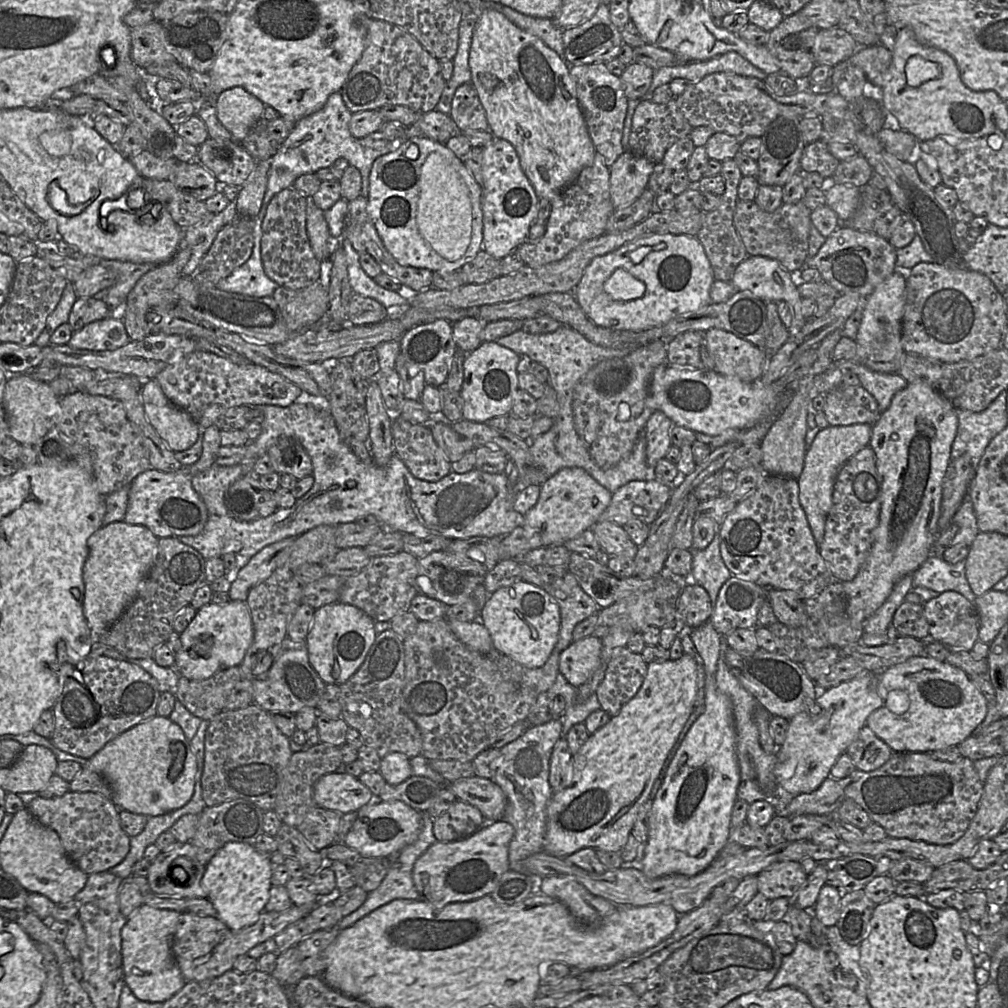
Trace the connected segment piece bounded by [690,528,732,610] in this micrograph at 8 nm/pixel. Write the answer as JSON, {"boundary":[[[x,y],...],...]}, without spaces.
{"boundary":[[[720,529],[715,530],[712,542],[704,550],[692,550],[692,572],[690,575],[691,581],[702,586],[709,594],[712,610],[716,603],[718,593],[722,585],[732,576],[729,569],[726,567],[720,553]]]}

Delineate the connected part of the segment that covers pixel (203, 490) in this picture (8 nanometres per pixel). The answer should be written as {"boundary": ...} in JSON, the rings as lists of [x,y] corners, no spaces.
{"boundary":[[[213,464],[207,470],[192,476],[192,486],[208,506],[211,513],[215,510],[223,514],[224,495],[227,489],[242,475],[240,465],[220,466]]]}

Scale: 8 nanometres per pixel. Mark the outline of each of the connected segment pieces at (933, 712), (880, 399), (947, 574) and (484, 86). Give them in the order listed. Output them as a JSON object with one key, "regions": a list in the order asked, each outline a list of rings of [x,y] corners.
{"regions":[[[[927,655],[911,657],[879,673],[877,693],[882,705],[871,713],[866,725],[894,753],[931,753],[957,746],[987,715],[987,701],[959,667]]],[[[836,361],[841,369],[850,369],[877,401],[880,413],[886,411],[896,393],[904,389],[908,382],[898,373],[880,373],[853,361]]],[[[930,555],[913,573],[913,587],[922,586],[939,594],[945,591],[956,591],[974,603],[977,596],[966,579],[965,562],[962,560],[956,564],[950,564],[940,555]]],[[[487,9],[476,20],[469,51],[471,83],[485,110],[489,130],[495,138],[513,145],[539,199],[556,198],[577,179],[582,169],[593,163],[596,154],[569,67],[566,60],[539,37],[522,30],[502,13]]]]}

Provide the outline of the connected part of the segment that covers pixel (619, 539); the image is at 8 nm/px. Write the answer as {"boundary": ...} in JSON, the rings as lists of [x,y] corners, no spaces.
{"boundary":[[[597,522],[592,531],[601,549],[609,556],[634,559],[638,546],[630,539],[623,526],[613,522]]]}

